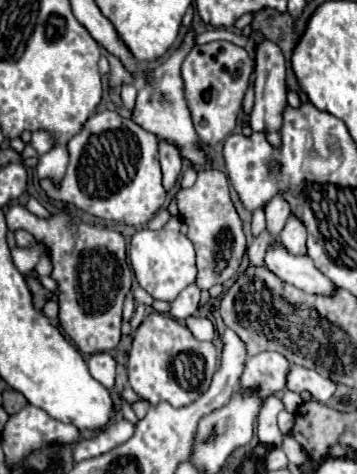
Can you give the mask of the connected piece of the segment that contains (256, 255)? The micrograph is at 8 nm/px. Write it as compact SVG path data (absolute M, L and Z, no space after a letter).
M268 231L260 233L248 247L248 255L250 255L250 263L252 265L264 265L264 251L266 245L272 241L272 237L268 237Z

